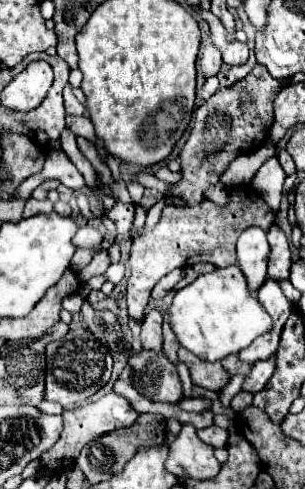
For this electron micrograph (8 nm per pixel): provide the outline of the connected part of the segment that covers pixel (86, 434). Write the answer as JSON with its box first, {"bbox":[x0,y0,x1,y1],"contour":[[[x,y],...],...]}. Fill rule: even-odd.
{"bbox":[40,393,138,473],"contour":[[[108,393],[102,399],[98,399],[96,403],[88,403],[88,405],[64,411],[62,417],[64,417],[64,431],[62,431],[58,443],[40,457],[42,467],[48,473],[62,473],[62,471],[66,471],[76,461],[76,457],[80,455],[82,447],[88,441],[94,441],[96,437],[100,437],[104,433],[110,433],[110,431],[116,431],[116,429],[132,425],[138,419],[138,413],[136,413],[136,409],[132,409],[132,405],[124,397],[120,397],[118,393]]]}

